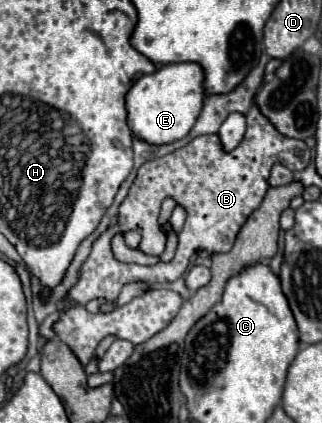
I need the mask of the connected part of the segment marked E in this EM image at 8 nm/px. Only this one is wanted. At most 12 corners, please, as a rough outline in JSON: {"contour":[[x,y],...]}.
{"contour":[[163,65],[125,95],[151,145],[183,139],[203,107],[203,69]]}

